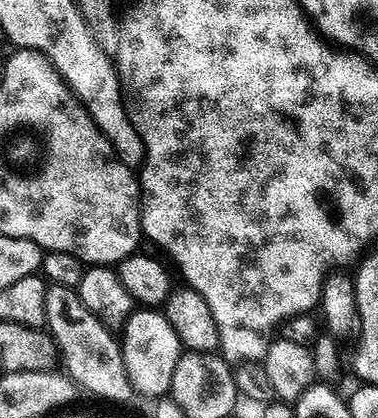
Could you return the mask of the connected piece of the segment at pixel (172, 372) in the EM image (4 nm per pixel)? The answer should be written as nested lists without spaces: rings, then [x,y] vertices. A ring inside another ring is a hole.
[[[143,308],[141,310],[139,314],[134,313],[131,316],[134,318],[129,319],[125,324],[125,338],[120,339],[121,355],[125,361],[125,371],[134,391],[138,395],[146,394],[149,400],[156,400],[166,397],[173,389],[173,380],[177,377],[177,365],[183,355],[183,345],[175,328],[171,326],[168,318],[160,309]]]

